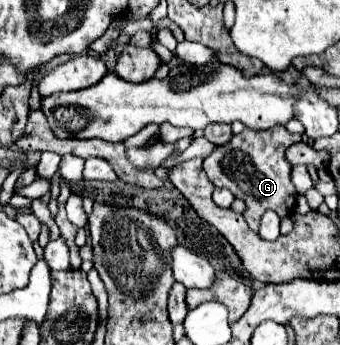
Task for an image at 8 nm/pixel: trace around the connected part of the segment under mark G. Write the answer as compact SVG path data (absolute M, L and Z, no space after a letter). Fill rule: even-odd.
M282 125L268 131L244 129L242 133L234 135L228 145L216 147L212 155L204 159L204 171L216 187L230 189L246 203L248 209L256 209L256 219L260 219L262 209L276 209L280 217L286 217L286 209L294 209L296 205L296 189L290 181L292 167L286 159L286 149L300 139L302 135L288 133ZM250 161L256 169L250 169Z

